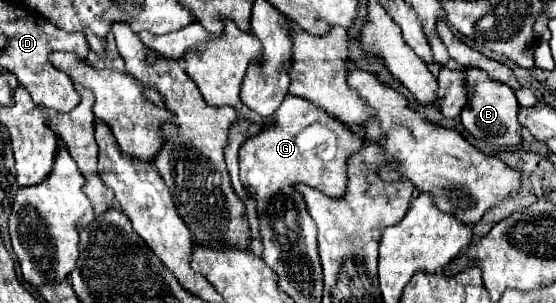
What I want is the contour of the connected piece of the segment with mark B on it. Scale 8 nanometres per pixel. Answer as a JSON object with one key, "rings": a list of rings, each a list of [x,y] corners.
{"rings":[[[477,68],[467,70],[467,88],[469,88],[469,104],[461,112],[461,124],[465,126],[465,130],[475,138],[481,138],[493,146],[521,144],[523,126],[517,122],[519,102],[515,98],[515,92],[507,84],[489,78],[485,72],[479,72]]]}

